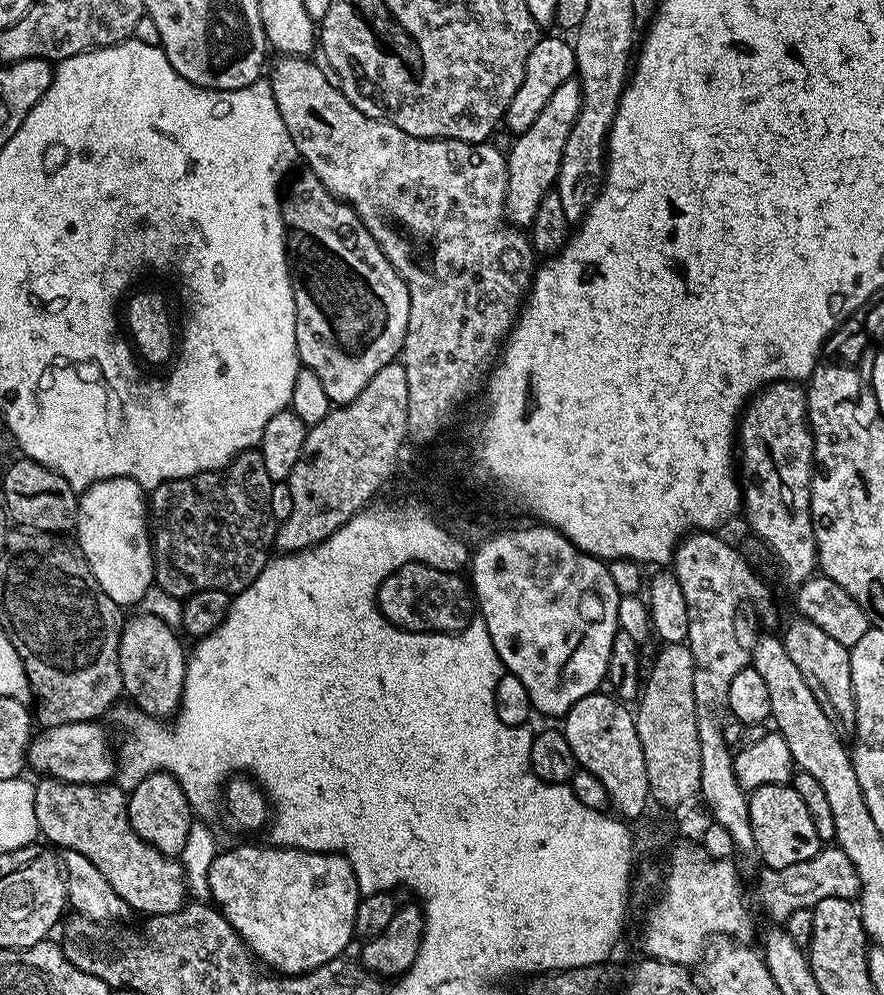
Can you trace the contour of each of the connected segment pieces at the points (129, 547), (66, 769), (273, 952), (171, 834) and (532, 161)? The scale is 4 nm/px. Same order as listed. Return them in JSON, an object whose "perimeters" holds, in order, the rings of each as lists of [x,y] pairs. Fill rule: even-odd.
{"perimeters":[[[[125,476],[106,478],[102,482],[94,482],[94,486],[83,489],[79,493],[76,505],[74,539],[79,544],[94,578],[98,578],[98,586],[102,586],[102,590],[110,594],[113,602],[121,606],[139,605],[156,579],[154,540],[150,535],[150,504],[144,488],[145,485],[141,481],[131,480]]],[[[83,720],[37,731],[28,743],[27,767],[40,772],[36,774],[41,777],[61,780],[67,784],[109,783],[118,764],[114,759],[114,748],[108,745],[108,736],[102,725],[100,722]]],[[[240,844],[237,848],[228,848],[221,851],[214,858],[213,866],[210,867],[209,884],[212,891],[211,899],[215,907],[220,909],[220,913],[234,926],[234,930],[243,940],[248,943],[248,951],[256,957],[257,961],[263,962],[269,969],[286,976],[298,976],[301,972],[312,972],[318,966],[326,962],[343,957],[348,948],[348,943],[354,940],[356,927],[354,926],[354,914],[360,905],[360,887],[354,878],[354,870],[350,862],[344,856],[336,852],[307,852],[301,848],[277,848],[267,846],[263,848],[260,844]]],[[[155,772],[142,778],[142,782],[138,782],[138,786],[127,793],[127,797],[128,817],[134,834],[138,834],[142,842],[154,846],[154,850],[179,858],[194,821],[192,807],[182,786],[178,786],[169,772]]],[[[573,78],[562,82],[562,86],[558,86],[558,90],[554,90],[554,94],[550,94],[550,102],[546,102],[542,114],[538,114],[534,126],[530,126],[530,130],[519,133],[519,135],[513,139],[516,141],[513,142],[512,149],[507,149],[508,185],[506,186],[504,207],[506,209],[507,219],[511,221],[517,229],[531,229],[532,223],[534,222],[534,213],[538,210],[538,202],[542,202],[544,195],[553,191],[556,175],[562,162],[562,150],[566,147],[566,138],[570,138],[570,126],[574,126],[574,118],[578,118],[578,110],[581,106],[582,94],[580,93],[579,79]]]]}

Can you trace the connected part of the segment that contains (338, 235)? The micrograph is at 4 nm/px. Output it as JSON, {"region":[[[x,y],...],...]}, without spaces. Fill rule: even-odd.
{"region":[[[303,175],[293,182],[289,192],[287,189],[282,200],[286,247],[290,253],[294,310],[296,311],[296,352],[300,356],[301,365],[312,370],[322,382],[322,387],[326,390],[326,398],[330,398],[333,405],[339,406],[349,404],[354,398],[358,398],[358,394],[362,394],[362,390],[366,390],[366,382],[370,382],[370,378],[374,378],[374,374],[378,374],[378,370],[382,370],[382,366],[393,363],[401,355],[410,318],[410,294],[406,282],[398,274],[398,270],[394,270],[394,266],[388,261],[386,254],[382,254],[378,242],[374,242],[372,235],[364,229],[364,225],[356,217],[356,211],[344,201],[337,200],[335,196],[332,196],[326,190],[326,186],[322,186],[322,182],[317,176]]]}

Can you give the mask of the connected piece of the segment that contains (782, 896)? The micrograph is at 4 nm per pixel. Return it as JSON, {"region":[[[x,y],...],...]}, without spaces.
{"region":[[[835,846],[821,847],[820,852],[806,862],[798,862],[785,868],[765,868],[760,871],[760,900],[764,908],[773,916],[773,921],[787,921],[788,916],[799,908],[815,908],[822,898],[842,898],[852,900],[860,891],[850,858],[841,848]]]}

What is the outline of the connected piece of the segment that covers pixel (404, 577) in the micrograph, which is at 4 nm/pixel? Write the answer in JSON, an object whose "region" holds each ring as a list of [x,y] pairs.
{"region":[[[413,562],[391,572],[376,595],[380,613],[405,632],[460,632],[473,619],[474,600],[465,581],[463,584],[440,568],[428,562]]]}

